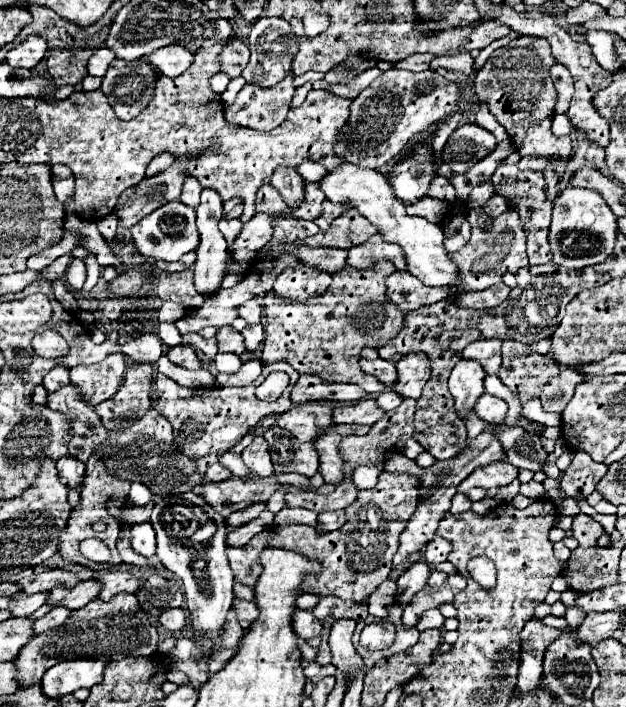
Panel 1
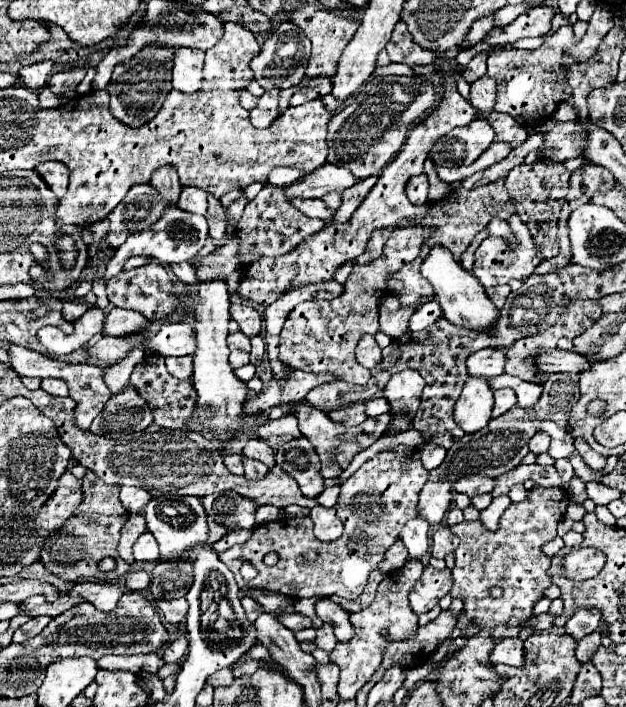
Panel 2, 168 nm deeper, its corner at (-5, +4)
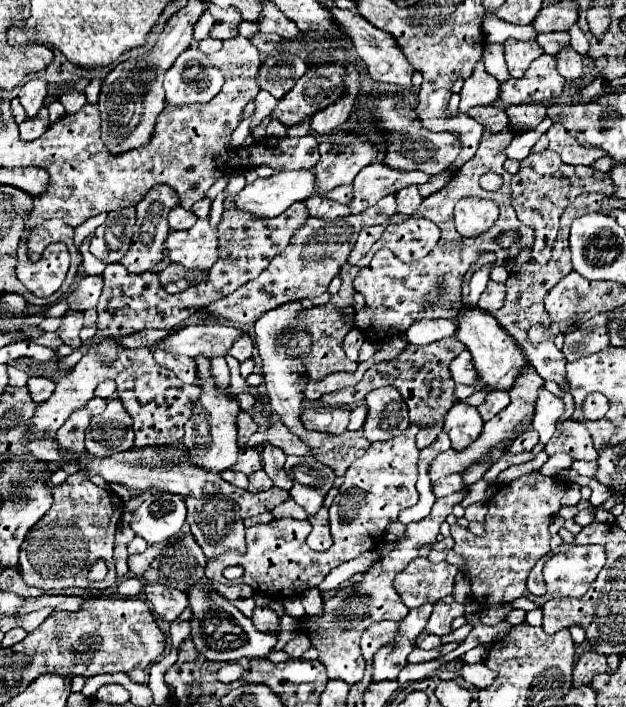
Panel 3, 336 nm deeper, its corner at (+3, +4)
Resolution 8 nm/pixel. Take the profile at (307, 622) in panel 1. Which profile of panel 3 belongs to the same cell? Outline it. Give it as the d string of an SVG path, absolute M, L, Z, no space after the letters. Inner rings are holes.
M256 607L252 621L254 621L256 629L260 629L264 633L276 633L280 629L280 617L270 607L264 607L264 609Z

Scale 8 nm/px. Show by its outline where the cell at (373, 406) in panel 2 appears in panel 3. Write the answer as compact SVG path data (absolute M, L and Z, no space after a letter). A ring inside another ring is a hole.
M360 403L358 407L354 407L354 409L352 409L350 423L348 423L348 429L350 429L350 431L354 431L354 429L362 427L362 425L364 425L364 419L366 419L366 407Z

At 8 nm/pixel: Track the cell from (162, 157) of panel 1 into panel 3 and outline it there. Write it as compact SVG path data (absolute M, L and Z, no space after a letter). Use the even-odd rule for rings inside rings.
M154 185L154 189L150 189L150 193L146 193L146 197L136 205L138 211L136 211L136 227L134 227L132 245L126 253L126 257L122 257L122 261L120 261L130 273L152 271L156 267L156 263L162 261L162 257L164 257L162 243L170 231L168 213L174 205L178 205L178 195L168 185Z

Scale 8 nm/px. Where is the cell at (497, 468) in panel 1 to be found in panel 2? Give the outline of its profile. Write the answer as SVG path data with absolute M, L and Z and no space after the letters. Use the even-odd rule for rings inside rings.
M466 475L466 477L460 477L458 481L454 481L452 489L456 493L464 493L464 495L468 495L472 499L476 495L490 493L494 489L494 479L482 477L482 475Z

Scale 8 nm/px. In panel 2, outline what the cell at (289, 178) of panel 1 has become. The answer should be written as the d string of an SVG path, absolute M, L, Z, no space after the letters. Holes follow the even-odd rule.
M304 199L304 201L294 201L294 205L308 217L318 217L322 221L332 221L334 211L324 205L322 199Z

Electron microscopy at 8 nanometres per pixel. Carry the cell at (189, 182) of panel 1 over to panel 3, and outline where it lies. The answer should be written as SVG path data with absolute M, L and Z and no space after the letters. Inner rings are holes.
M176 205L176 207L168 213L170 229L190 229L196 221L198 221L198 217L194 217L192 211L182 209L182 205Z

